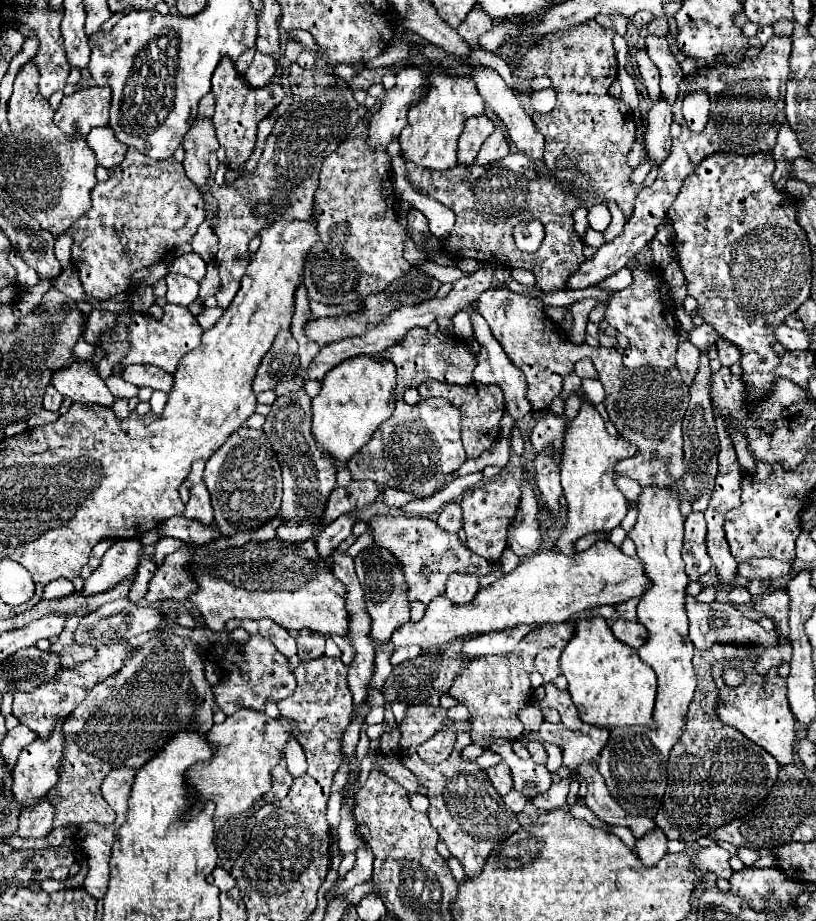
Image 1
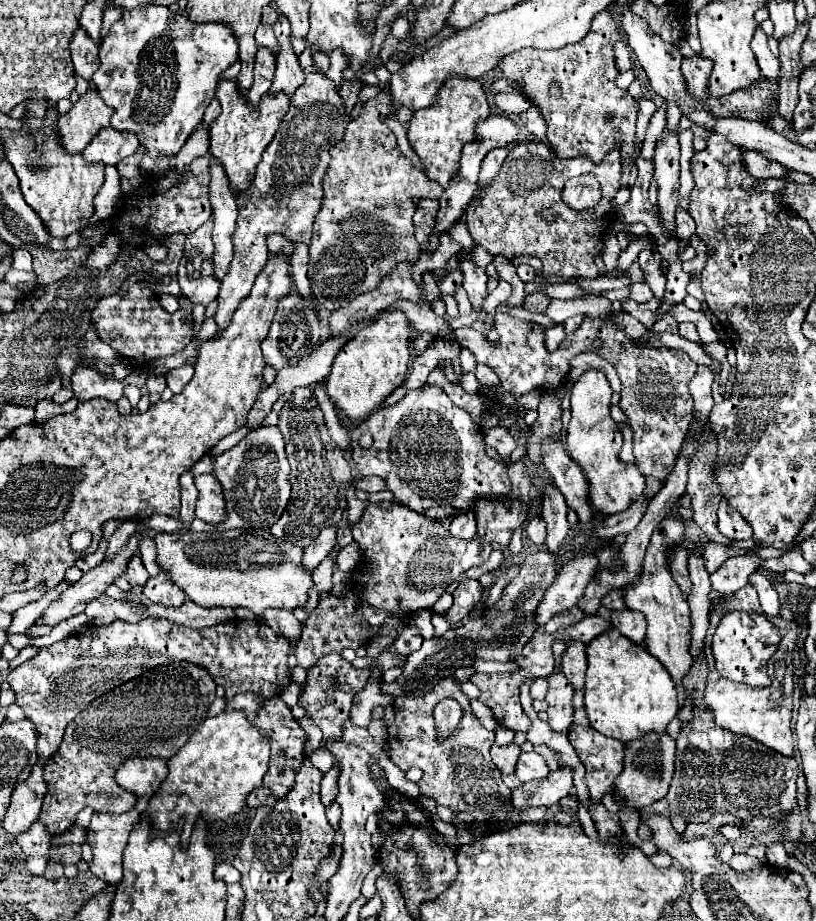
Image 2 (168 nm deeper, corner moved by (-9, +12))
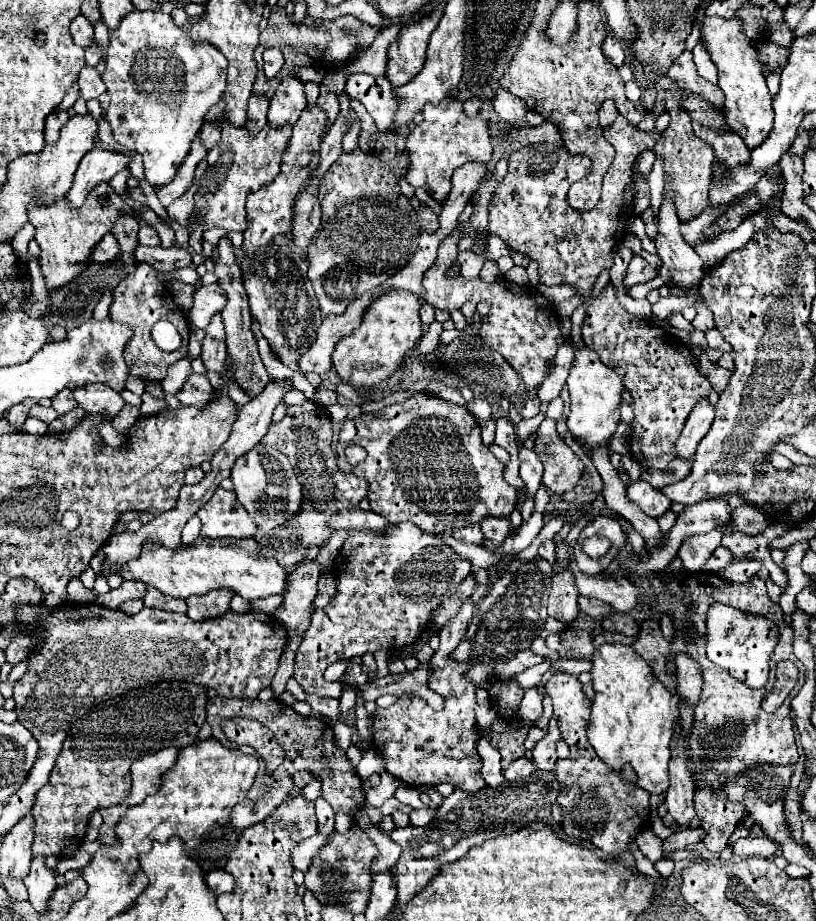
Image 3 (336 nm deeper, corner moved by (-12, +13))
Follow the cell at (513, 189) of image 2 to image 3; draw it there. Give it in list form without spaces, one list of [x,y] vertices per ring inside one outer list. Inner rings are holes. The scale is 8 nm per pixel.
[[[617,116],[613,124],[603,128],[603,134],[607,136],[607,142],[615,148],[615,158],[605,172],[602,193],[596,208],[589,212],[580,212],[571,208],[567,202],[567,188],[575,182],[585,178],[591,172],[591,160],[581,154],[569,154],[563,144],[553,146],[523,146],[509,156],[509,172],[499,182],[497,192],[493,192],[493,198],[489,202],[489,232],[499,236],[511,250],[517,250],[531,260],[539,264],[539,276],[541,284],[545,286],[557,286],[557,284],[573,284],[577,288],[577,296],[583,298],[583,304],[589,302],[593,284],[597,276],[603,270],[609,270],[613,266],[613,248],[623,240],[631,218],[633,218],[633,164],[637,156],[643,150],[649,150],[655,146],[657,138],[661,138],[661,132],[655,128],[653,132],[639,130],[635,124],[627,122],[623,116]]]

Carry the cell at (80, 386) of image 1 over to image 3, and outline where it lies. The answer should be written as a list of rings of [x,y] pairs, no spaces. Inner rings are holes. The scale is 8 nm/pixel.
[[[85,384],[73,390],[77,404],[87,410],[89,414],[101,414],[101,416],[117,416],[121,408],[125,406],[121,394],[113,392],[105,384]]]

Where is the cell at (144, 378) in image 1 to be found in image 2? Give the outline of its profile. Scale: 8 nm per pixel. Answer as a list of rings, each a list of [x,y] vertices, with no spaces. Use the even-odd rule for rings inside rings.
[[[184,365],[180,369],[172,369],[166,373],[166,381],[168,381],[168,387],[172,389],[172,393],[180,393],[182,387],[192,379],[194,375],[194,367],[192,365]]]

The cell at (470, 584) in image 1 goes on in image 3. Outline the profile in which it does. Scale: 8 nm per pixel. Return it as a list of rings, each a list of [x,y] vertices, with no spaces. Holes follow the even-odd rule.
[[[467,600],[459,614],[449,620],[439,630],[441,646],[429,660],[429,680],[427,686],[443,696],[443,710],[435,714],[427,702],[415,694],[405,694],[397,700],[397,704],[389,708],[379,708],[373,714],[373,746],[381,752],[385,760],[385,770],[395,776],[397,780],[409,786],[437,786],[441,782],[451,782],[457,790],[475,794],[485,788],[485,782],[479,774],[481,758],[477,754],[475,742],[479,738],[477,722],[475,722],[475,690],[477,686],[465,678],[471,664],[457,662],[449,658],[453,650],[459,646],[471,618],[473,618],[473,604]]]

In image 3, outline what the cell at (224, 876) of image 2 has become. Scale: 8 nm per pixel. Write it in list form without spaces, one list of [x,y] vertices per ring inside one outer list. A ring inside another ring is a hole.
[[[213,870],[209,874],[205,874],[205,882],[207,886],[211,886],[211,890],[219,896],[223,892],[231,892],[233,890],[233,876],[227,874],[225,870]]]

